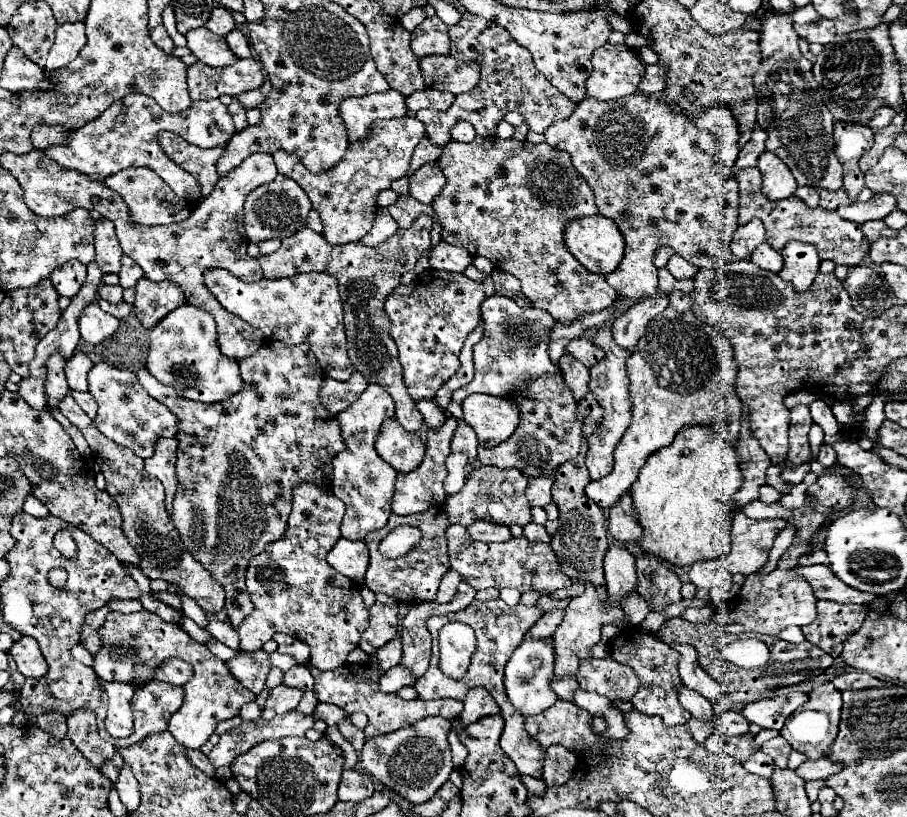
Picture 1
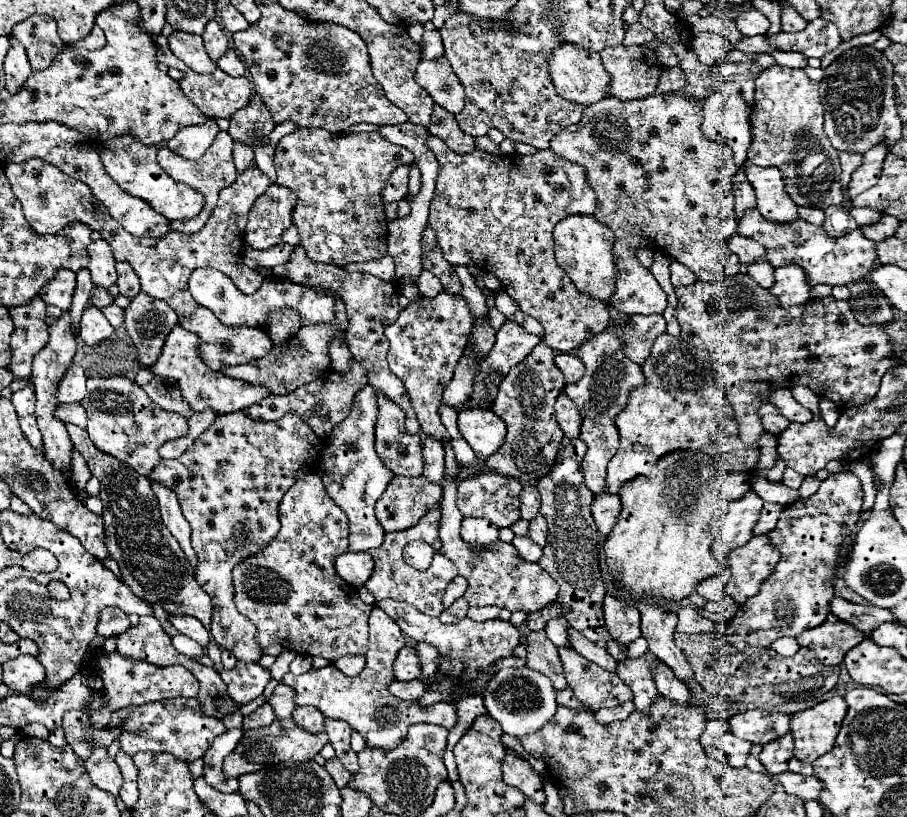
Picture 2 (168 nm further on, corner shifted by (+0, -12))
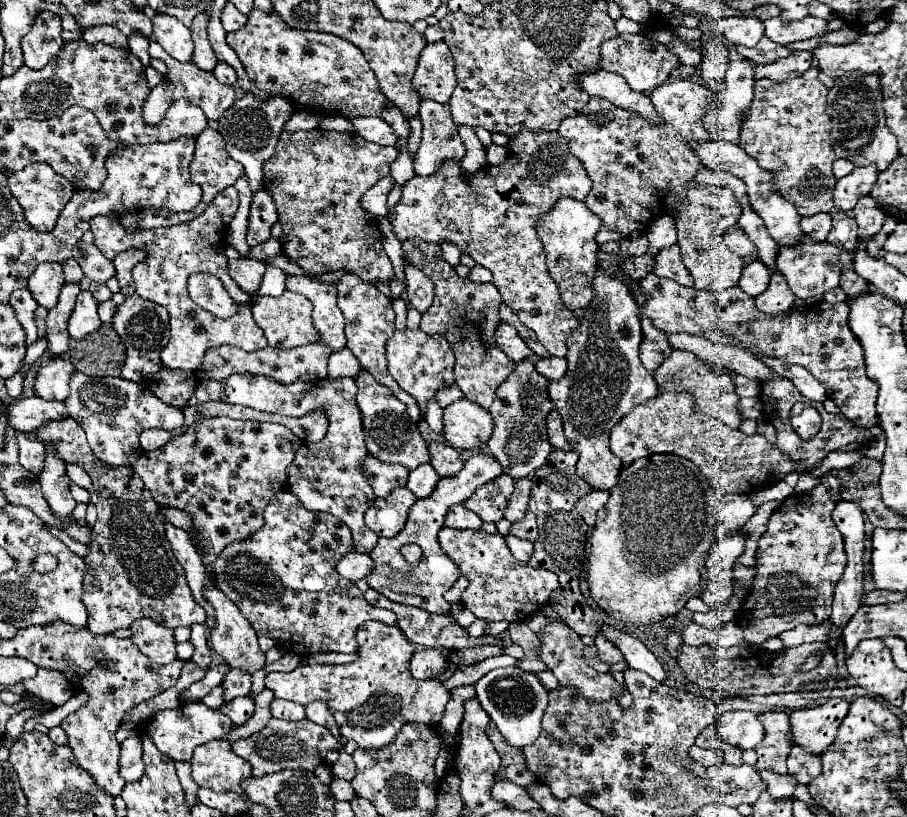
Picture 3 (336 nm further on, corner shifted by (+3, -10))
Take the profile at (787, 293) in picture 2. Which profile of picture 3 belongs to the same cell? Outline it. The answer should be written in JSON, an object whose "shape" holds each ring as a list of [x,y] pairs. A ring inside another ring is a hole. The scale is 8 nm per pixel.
{"shape":[[[774,271],[768,289],[756,297],[756,307],[768,315],[778,315],[778,313],[788,311],[794,301],[796,301],[796,297],[790,291],[790,287],[786,285],[786,277],[782,277],[782,273]]]}

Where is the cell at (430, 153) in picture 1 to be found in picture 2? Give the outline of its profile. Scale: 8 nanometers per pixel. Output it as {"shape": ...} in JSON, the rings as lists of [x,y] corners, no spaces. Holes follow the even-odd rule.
{"shape":[[[401,165],[397,167],[389,181],[385,183],[385,189],[383,189],[383,201],[389,203],[389,201],[399,201],[401,197],[407,195],[407,177],[409,177],[409,165]]]}

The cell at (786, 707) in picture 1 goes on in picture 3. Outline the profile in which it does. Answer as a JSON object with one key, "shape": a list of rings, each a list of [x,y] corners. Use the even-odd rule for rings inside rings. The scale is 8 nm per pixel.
{"shape":[[[728,711],[716,719],[718,735],[722,741],[736,745],[740,749],[754,749],[764,739],[764,725],[758,719],[758,713],[752,711]]]}

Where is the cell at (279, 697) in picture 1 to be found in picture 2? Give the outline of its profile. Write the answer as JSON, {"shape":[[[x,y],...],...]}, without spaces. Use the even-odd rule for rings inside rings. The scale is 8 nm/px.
{"shape":[[[263,703],[261,707],[257,707],[251,715],[243,717],[243,729],[255,729],[255,727],[265,727],[271,725],[275,721],[275,715],[271,711],[269,703]]]}

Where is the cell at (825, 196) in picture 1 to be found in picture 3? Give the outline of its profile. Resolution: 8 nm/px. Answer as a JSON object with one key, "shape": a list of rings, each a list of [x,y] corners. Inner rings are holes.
{"shape":[[[834,211],[832,229],[830,229],[826,241],[836,245],[838,249],[852,251],[858,241],[858,225],[856,225],[854,217],[850,217],[846,211]]]}

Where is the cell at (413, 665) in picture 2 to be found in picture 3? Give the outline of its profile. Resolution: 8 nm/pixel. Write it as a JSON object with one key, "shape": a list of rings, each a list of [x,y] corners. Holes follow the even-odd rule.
{"shape":[[[422,649],[416,651],[410,659],[410,673],[414,679],[436,679],[442,669],[446,669],[448,661],[440,655],[438,649]]]}

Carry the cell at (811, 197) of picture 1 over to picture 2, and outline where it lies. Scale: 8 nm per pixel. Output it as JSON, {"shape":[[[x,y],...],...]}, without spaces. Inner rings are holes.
{"shape":[[[801,207],[799,217],[807,223],[813,223],[813,225],[823,225],[823,221],[825,221],[825,215],[821,209],[809,209],[809,207]]]}

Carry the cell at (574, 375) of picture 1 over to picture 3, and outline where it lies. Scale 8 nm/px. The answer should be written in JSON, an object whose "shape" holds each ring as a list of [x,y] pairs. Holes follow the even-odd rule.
{"shape":[[[552,409],[552,411],[550,411],[546,423],[548,423],[548,437],[550,437],[552,447],[564,449],[564,451],[566,451],[566,449],[572,449],[570,441],[568,441],[566,435],[564,435],[564,429],[562,429],[562,417],[560,417],[558,409]]]}

